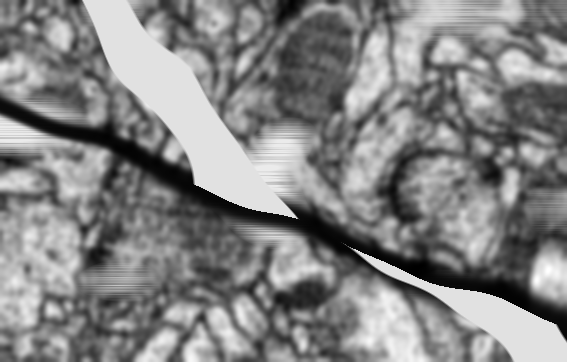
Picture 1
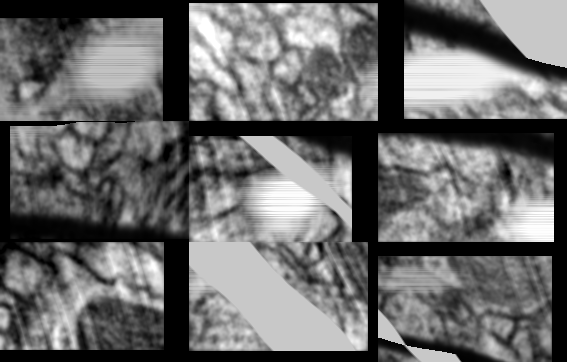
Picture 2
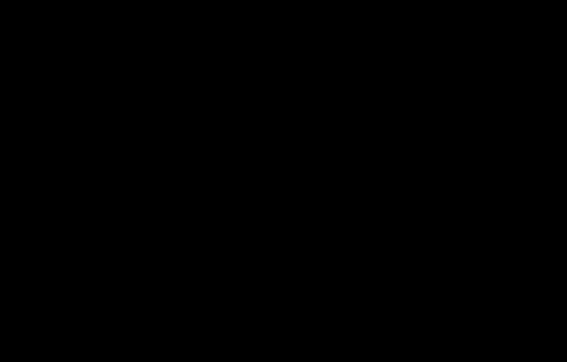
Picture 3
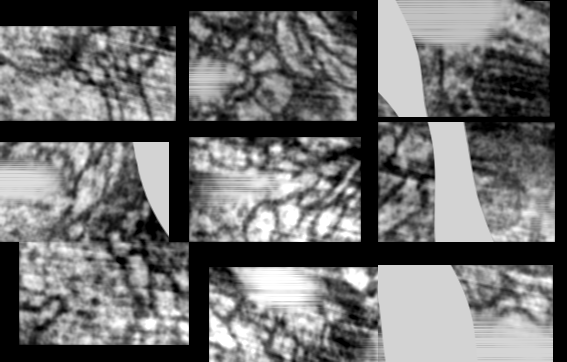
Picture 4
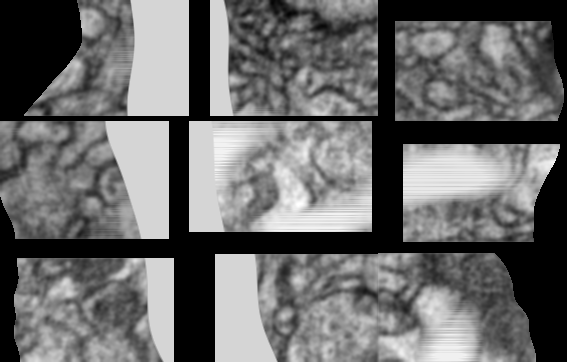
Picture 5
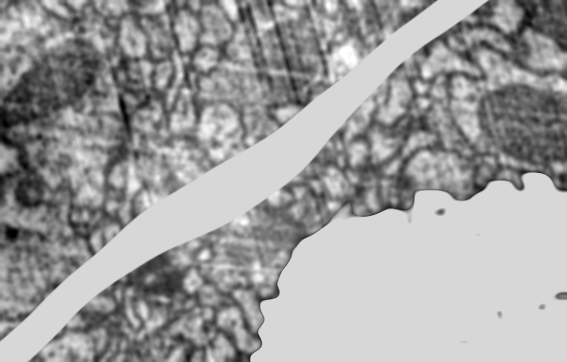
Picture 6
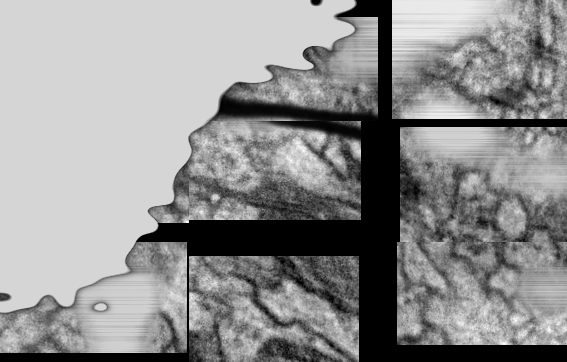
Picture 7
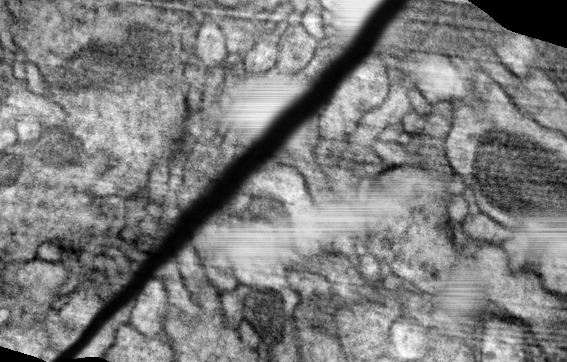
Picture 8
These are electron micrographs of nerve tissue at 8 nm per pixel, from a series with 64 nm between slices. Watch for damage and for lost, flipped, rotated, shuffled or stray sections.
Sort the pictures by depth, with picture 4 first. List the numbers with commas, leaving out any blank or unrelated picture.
4, 7, 2, 5, 8, 6, 1

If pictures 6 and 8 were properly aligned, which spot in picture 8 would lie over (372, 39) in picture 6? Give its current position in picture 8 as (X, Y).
(393, 64)

